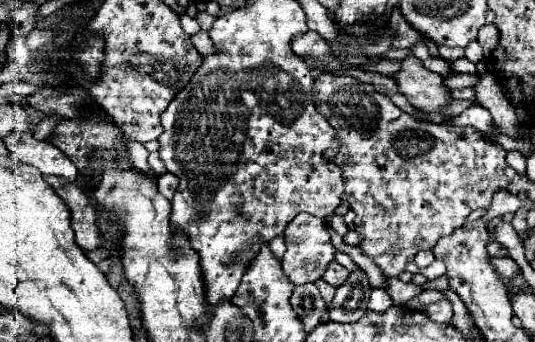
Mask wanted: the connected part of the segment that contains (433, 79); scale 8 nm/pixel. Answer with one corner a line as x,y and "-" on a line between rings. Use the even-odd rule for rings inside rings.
411,54
401,60
401,68
393,76
393,80
399,92
415,108
439,112
441,106
453,102
449,90
443,86
443,78
435,72
425,70
423,64

